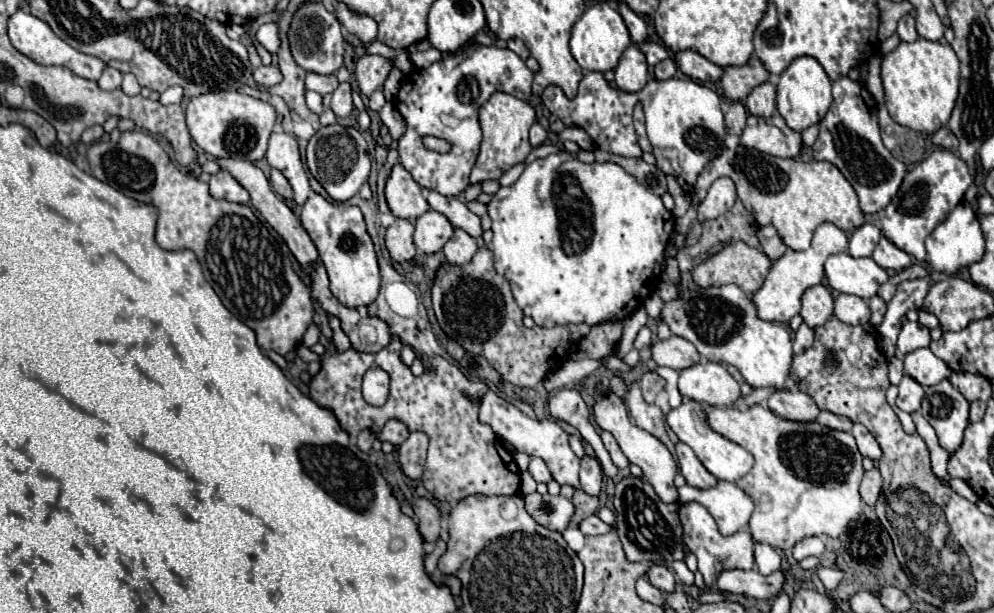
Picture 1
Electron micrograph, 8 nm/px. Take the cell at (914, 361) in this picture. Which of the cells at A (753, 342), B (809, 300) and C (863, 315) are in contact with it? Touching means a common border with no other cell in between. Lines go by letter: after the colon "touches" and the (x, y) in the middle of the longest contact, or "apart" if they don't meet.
A: apart
B: apart
C: apart

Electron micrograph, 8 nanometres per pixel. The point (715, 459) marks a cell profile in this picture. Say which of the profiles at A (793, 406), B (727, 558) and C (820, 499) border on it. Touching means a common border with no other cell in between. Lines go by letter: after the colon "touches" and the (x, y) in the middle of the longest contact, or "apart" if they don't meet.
A: apart
B: apart
C: touches (732, 441)

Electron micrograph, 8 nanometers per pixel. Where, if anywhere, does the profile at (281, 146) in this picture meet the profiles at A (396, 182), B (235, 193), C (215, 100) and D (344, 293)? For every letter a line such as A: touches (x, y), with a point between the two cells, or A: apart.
A: apart
B: apart
C: touches (268, 142)
D: touches (307, 199)

